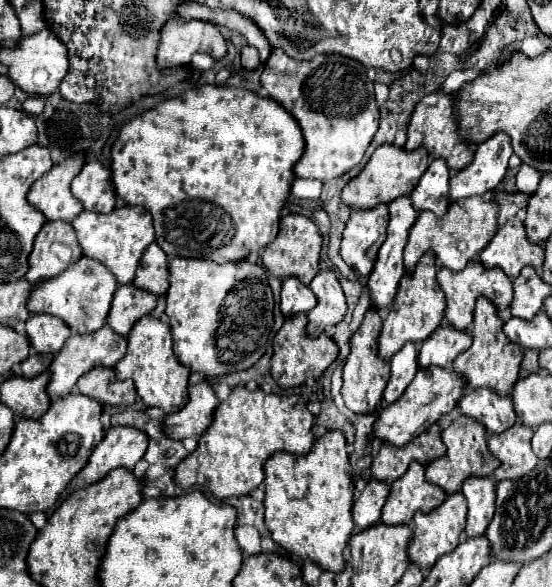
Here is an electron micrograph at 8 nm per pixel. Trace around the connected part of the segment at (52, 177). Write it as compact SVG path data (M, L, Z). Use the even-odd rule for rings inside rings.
M86 152L68 156L68 160L60 160L32 184L28 202L36 206L46 220L74 220L82 212L82 204L70 192L70 182L82 170L84 160Z

